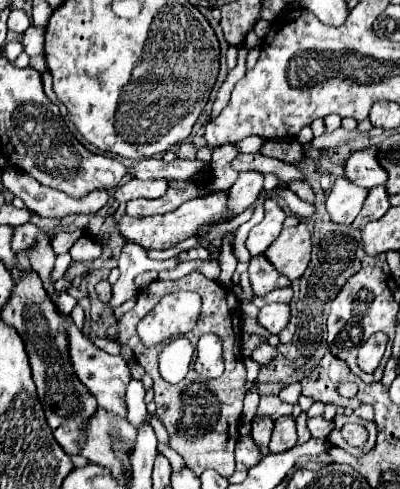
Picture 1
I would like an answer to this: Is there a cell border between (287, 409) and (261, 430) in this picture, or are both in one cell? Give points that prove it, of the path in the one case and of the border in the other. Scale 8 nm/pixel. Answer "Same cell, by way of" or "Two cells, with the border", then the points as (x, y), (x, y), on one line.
Two cells, with the border (252, 423), (256, 422), (258, 419), (263, 419), (265, 417), (271, 418), (271, 420), (274, 423)

